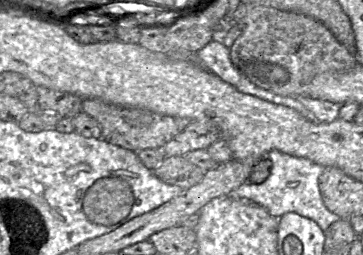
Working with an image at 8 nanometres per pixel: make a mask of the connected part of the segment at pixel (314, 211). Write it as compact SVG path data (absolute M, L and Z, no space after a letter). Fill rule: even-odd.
M271 150L265 157L272 161L270 176L261 184L245 182L233 195L240 200L250 200L263 208L276 218L288 212L313 220L322 231L342 219L330 212L324 205L319 191L319 177L324 167L306 158L288 155L279 150Z

